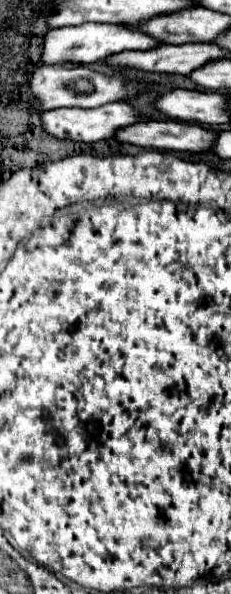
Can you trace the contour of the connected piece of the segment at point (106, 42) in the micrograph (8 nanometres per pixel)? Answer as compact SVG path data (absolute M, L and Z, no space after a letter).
M80 24L80 26L64 26L54 28L46 34L44 46L42 46L42 62L44 64L64 64L64 62L76 62L76 64L92 64L100 62L106 56L120 54L126 50L152 50L160 46L158 38L150 34L142 34L140 30L130 30L124 26L114 24Z

